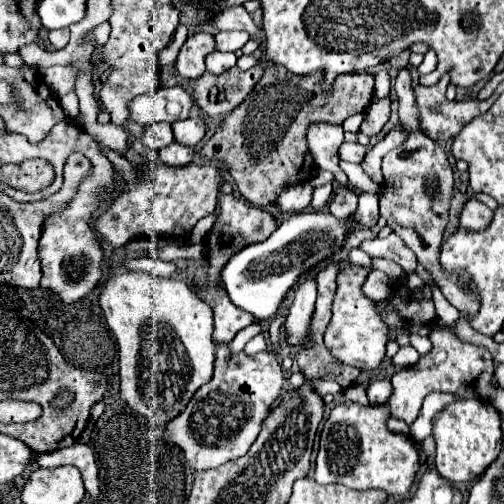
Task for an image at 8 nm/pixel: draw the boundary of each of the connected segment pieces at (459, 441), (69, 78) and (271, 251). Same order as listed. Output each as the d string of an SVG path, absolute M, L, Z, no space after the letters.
M457 400L449 404L435 420L433 436L437 442L437 472L449 480L451 484L471 482L481 476L491 462L497 460L503 448L501 440L501 416L491 404L483 404L483 400Z
M51 66L41 72L45 84L57 94L63 96L75 88L75 78L77 70L73 66Z
M299 212L291 214L267 240L245 246L219 272L217 286L227 292L231 302L245 312L253 314L255 320L269 320L281 300L285 298L287 290L295 284L295 280L311 270L317 262L333 256L343 244L345 228L335 222L329 212Z

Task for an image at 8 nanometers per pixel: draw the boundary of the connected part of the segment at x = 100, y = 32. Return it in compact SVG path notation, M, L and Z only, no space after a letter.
M103 22L103 24L95 26L93 32L89 32L89 40L91 40L91 44L95 44L95 48L103 46L103 44L107 42L107 38L109 38L109 30L111 30L109 22Z

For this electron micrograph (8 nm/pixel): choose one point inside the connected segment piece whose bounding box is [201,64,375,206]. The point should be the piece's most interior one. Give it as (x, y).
(262, 143)

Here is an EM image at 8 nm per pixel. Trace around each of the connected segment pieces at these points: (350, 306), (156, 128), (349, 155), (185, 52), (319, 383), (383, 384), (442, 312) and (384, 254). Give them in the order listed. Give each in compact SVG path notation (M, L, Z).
M349 266L337 276L337 294L333 302L333 318L325 332L325 346L343 364L357 366L367 372L381 364L387 346L387 324L375 312L375 304L361 292L361 284L367 278L367 268Z
M149 124L149 126L143 128L141 144L145 144L147 148L161 150L161 148L165 148L171 142L173 142L171 124Z
M343 142L341 148L339 148L339 158L345 160L345 162L361 162L363 156L365 156L367 148L359 142Z
M197 32L185 40L179 50L175 68L183 78L199 78L205 72L205 56L215 50L215 36L211 32Z
M323 378L313 380L313 386L321 396L325 396L326 394L335 395L342 390L341 386L334 380Z
M375 380L367 386L367 398L371 404L385 404L393 392L393 386L389 380Z
M433 286L433 298L435 298L437 316L439 316L443 322L447 322L447 326L455 324L455 320L459 320L459 310L445 300L445 296L441 294L441 290L439 290L437 286Z
M389 234L387 238L373 238L363 240L359 246L367 256L371 258L385 258L401 264L401 268L407 273L414 273L417 267L417 257L409 250L403 240L397 234Z

